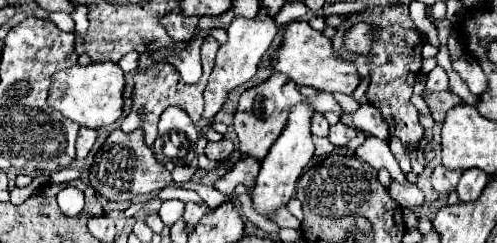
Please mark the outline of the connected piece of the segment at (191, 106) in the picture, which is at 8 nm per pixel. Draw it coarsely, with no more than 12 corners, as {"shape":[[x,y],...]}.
{"shape":[[219,43],[201,47],[203,75],[185,85],[167,63],[135,75],[133,111],[121,129],[157,137],[161,113],[179,105],[197,123]]}

